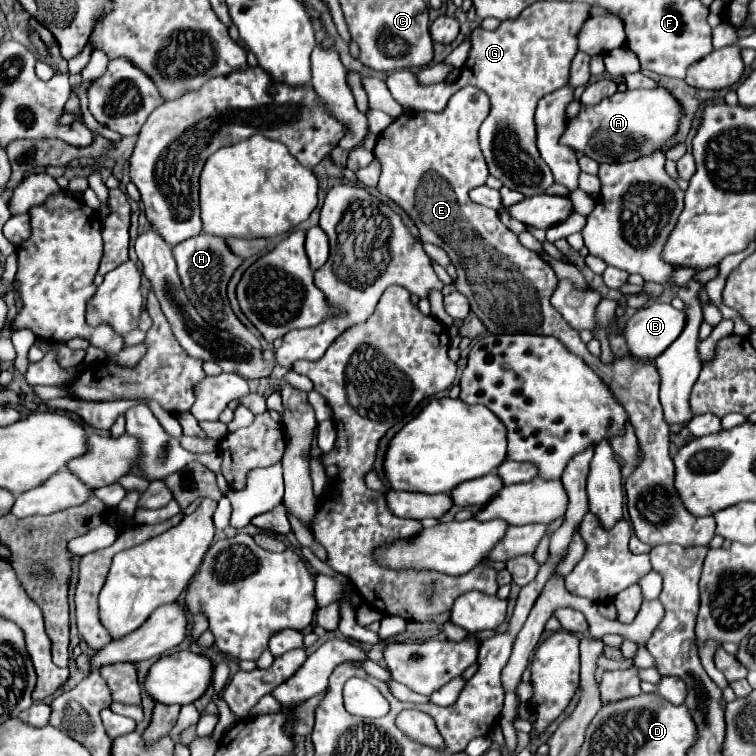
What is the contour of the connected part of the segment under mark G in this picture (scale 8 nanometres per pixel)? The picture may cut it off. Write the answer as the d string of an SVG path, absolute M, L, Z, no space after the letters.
M536 2L536 4L528 6L516 20L504 20L496 30L476 28L470 36L470 40L472 40L470 56L464 62L462 72L460 72L460 76L454 84L440 82L440 84L434 84L434 86L422 86L422 84L416 82L416 74L412 70L394 70L394 72L390 72L386 84L388 84L388 88L390 88L396 102L400 102L402 106L410 106L416 112L420 112L420 110L432 110L432 112L444 110L450 96L456 94L466 84L484 90L490 98L490 114L482 122L482 128L480 128L480 148L482 148L482 154L486 158L490 174L494 178L498 178L504 186L512 188L512 190L518 190L524 196L540 194L548 186L554 184L554 178L552 178L550 168L544 164L544 160L540 158L540 152L536 148L534 110L536 110L536 104L542 96L546 96L548 92L554 92L560 86L568 84L570 64L572 64L572 60L578 52L576 36L582 28L584 20L590 18L590 8L592 6L584 4L584 2Z

